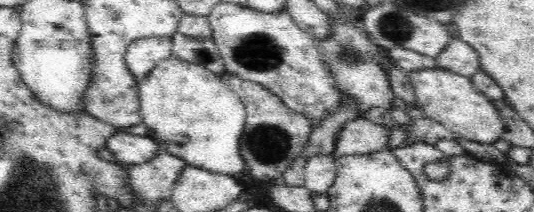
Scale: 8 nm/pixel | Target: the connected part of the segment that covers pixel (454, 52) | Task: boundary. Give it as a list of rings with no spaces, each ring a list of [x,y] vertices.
[[[453,38],[443,48],[441,54],[436,56],[436,61],[441,69],[459,73],[461,76],[471,78],[481,71],[477,52],[469,44],[465,44],[463,40],[459,40],[459,38]]]

